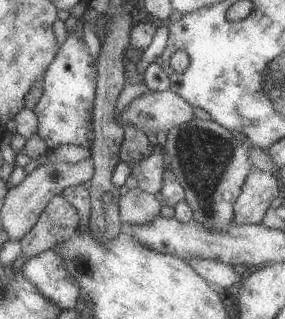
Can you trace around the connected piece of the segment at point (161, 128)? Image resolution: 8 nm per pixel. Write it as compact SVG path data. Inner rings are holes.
M169 89L148 90L132 99L119 114L114 114L114 121L122 130L124 126L133 126L153 139L157 132L166 133L200 115L182 96Z

